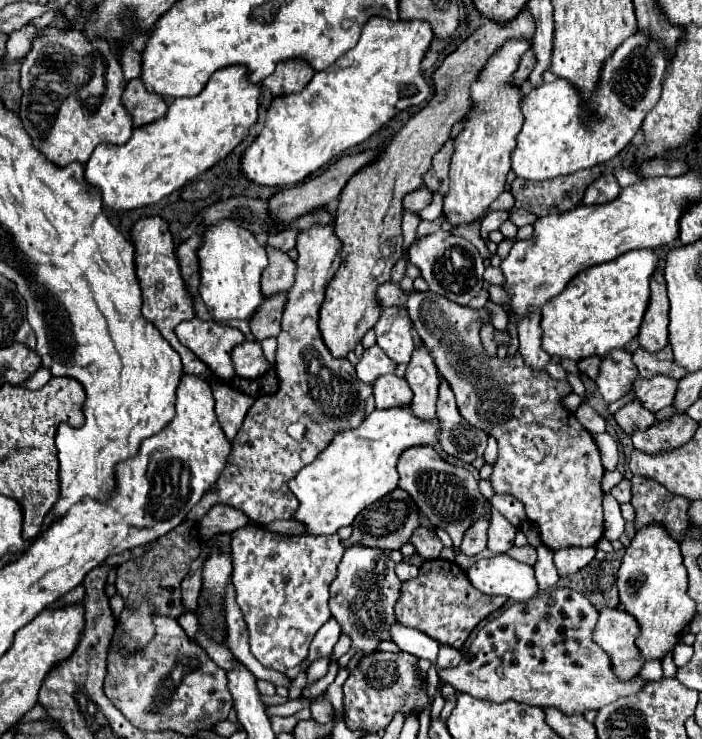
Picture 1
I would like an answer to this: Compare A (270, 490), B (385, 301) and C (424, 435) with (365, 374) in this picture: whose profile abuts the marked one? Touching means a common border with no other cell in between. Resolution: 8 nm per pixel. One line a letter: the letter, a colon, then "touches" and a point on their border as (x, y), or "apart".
A: touches (359, 378)
B: apart
C: apart

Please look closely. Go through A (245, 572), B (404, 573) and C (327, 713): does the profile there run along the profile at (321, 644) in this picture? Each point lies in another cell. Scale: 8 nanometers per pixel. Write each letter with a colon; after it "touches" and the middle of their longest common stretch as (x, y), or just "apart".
A: touches (314, 636)
B: apart
C: apart

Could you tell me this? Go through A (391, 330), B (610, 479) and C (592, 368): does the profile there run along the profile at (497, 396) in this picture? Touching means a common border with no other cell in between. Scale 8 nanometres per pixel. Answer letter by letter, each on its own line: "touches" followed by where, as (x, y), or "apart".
A: touches (408, 316)
B: touches (602, 482)
C: apart

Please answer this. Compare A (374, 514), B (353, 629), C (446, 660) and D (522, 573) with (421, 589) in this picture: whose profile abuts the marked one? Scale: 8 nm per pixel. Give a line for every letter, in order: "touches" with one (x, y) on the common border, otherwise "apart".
A: apart
B: touches (397, 603)
C: touches (450, 646)
D: touches (481, 591)

